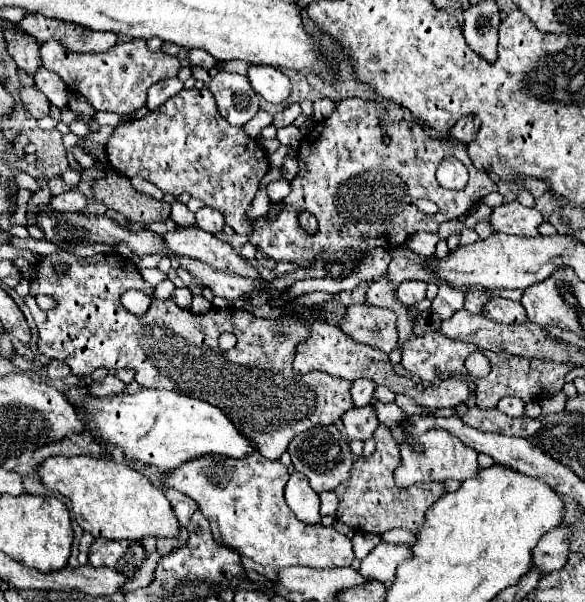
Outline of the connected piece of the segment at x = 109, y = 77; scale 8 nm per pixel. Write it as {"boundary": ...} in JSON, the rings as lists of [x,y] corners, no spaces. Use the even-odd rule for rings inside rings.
{"boundary":[[[132,39],[130,43],[118,43],[104,53],[70,53],[60,43],[44,43],[40,47],[44,67],[58,73],[70,91],[76,91],[88,99],[96,111],[134,113],[146,105],[148,89],[168,77],[176,77],[180,61],[174,55],[162,51],[150,51],[144,39]]]}

